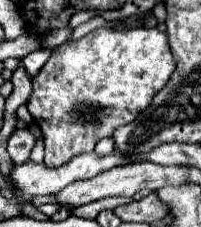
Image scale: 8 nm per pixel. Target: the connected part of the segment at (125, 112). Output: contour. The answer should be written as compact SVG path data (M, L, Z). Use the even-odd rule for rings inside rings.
M140 27L140 29L132 29L132 31L96 29L96 31L84 35L84 37L78 39L78 41L70 41L70 43L64 43L64 45L56 47L56 49L52 51L48 63L46 63L46 65L42 67L42 71L34 77L32 93L30 93L28 103L26 103L30 115L34 117L34 123L40 127L40 131L42 131L42 135L44 135L44 143L46 143L46 157L44 157L44 161L46 161L46 165L48 165L48 167L60 167L62 163L68 163L74 155L92 151L94 145L96 145L102 137L110 137L120 125L126 125L126 123L134 121L136 115L138 115L140 111L144 111L144 109L150 105L152 97L166 85L166 81L170 79L174 67L176 67L176 61L174 61L174 55L172 55L172 51L170 51L170 45L168 45L168 35L166 35L166 31L164 31L162 27Z

